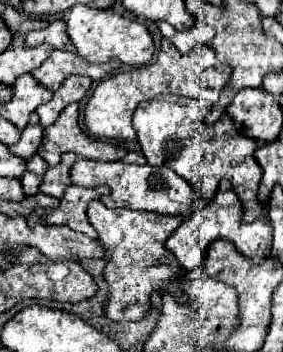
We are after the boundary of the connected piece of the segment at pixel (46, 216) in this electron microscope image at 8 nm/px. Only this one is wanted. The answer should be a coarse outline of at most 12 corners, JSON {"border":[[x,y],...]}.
{"border":[[71,184],[57,208],[43,210],[47,226],[69,226],[97,238],[87,204],[109,186]]}

